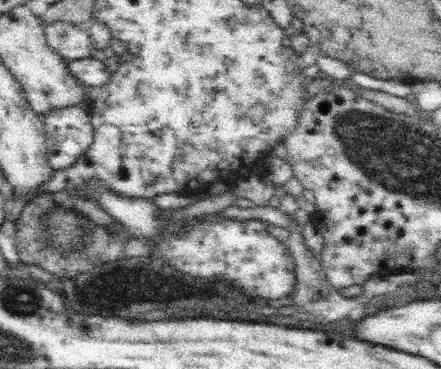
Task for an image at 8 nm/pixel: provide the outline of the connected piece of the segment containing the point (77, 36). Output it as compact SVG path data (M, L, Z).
M71 21L44 22L43 37L45 37L45 46L47 50L59 54L61 60L65 62L92 56L90 32L87 26L76 26Z

